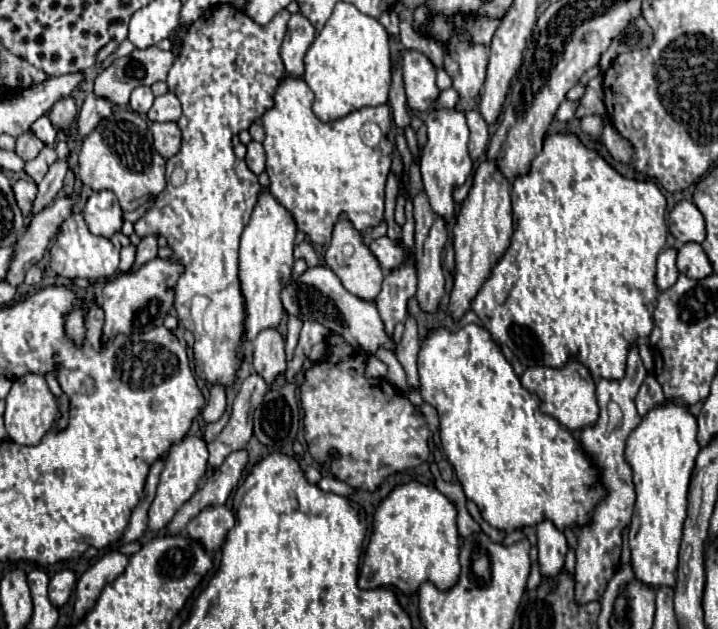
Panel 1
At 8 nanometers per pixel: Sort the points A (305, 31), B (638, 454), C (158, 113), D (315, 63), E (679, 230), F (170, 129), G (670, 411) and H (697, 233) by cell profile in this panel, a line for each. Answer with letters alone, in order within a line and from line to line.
A
B G
C
D
E H
F

